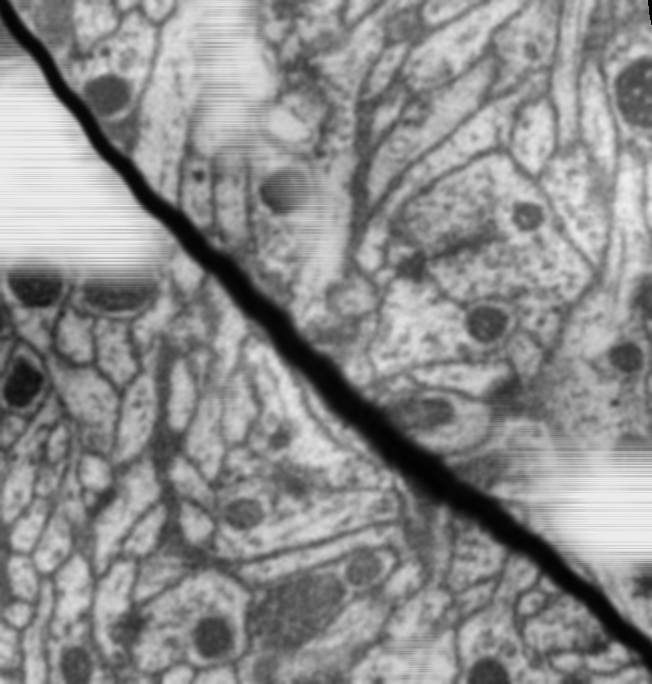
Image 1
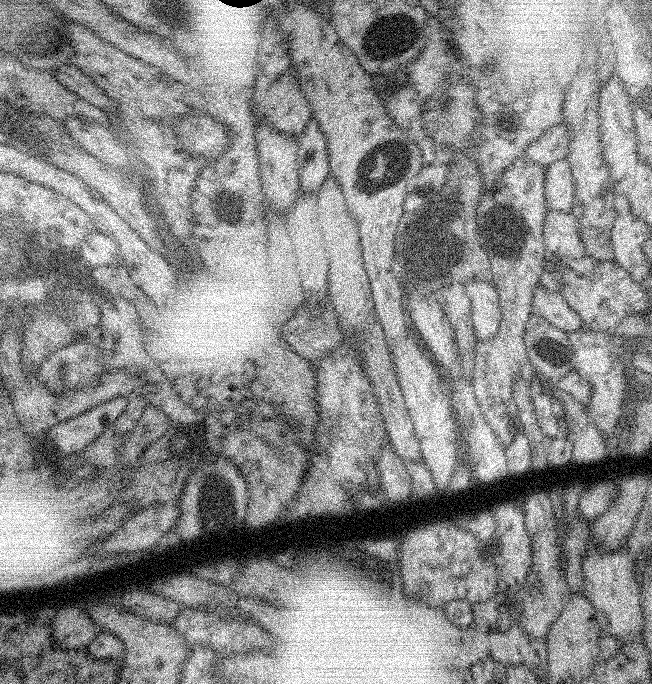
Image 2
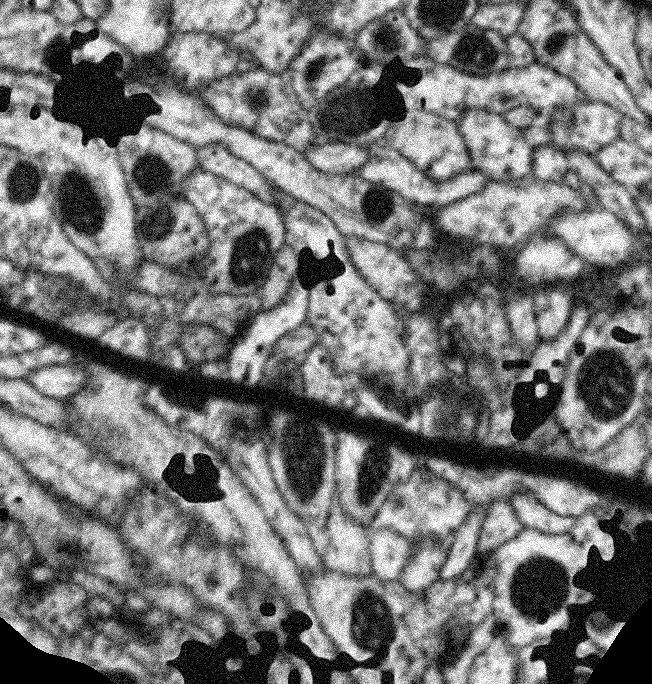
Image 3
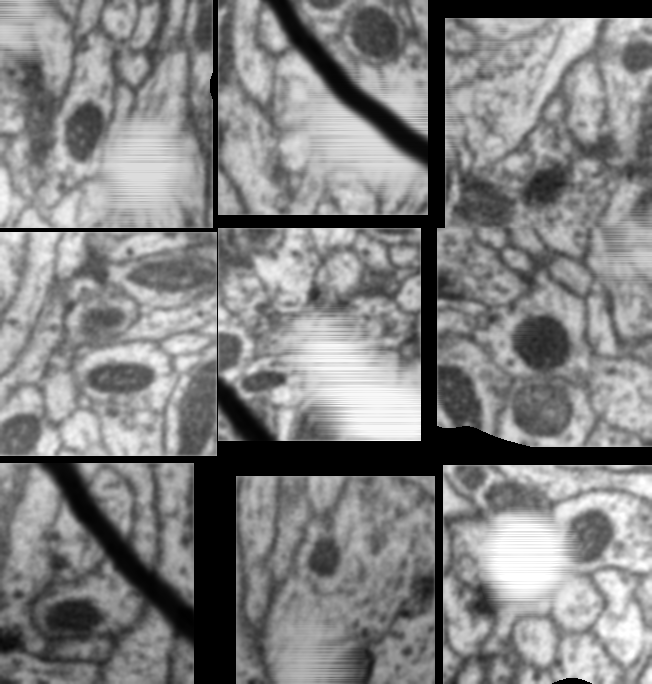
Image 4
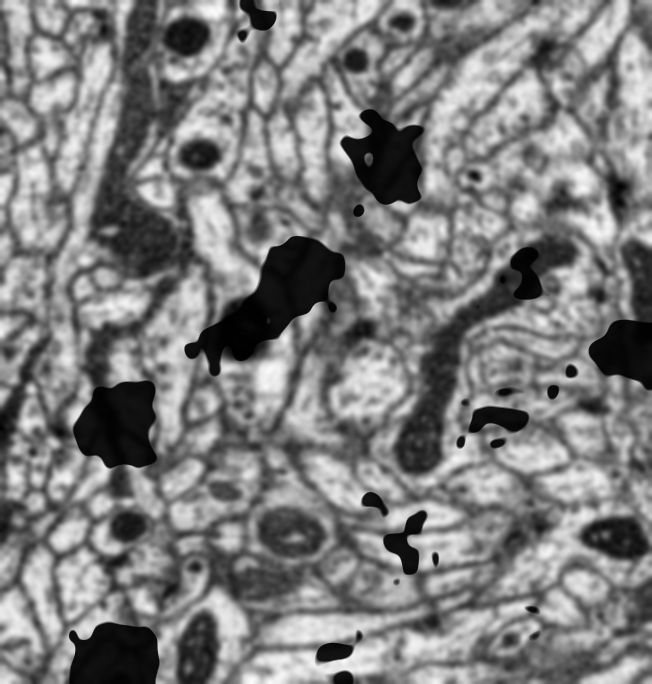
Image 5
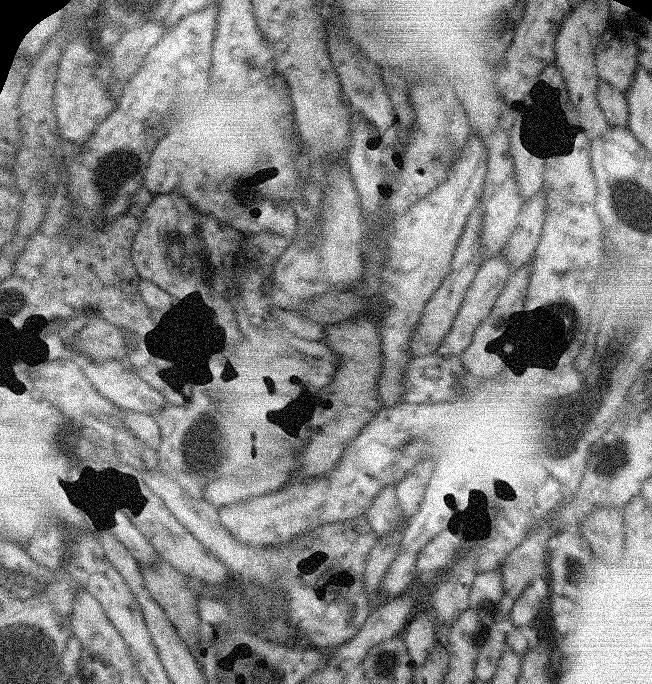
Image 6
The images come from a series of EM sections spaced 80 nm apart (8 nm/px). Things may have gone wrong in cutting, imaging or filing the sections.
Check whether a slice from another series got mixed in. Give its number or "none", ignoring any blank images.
none

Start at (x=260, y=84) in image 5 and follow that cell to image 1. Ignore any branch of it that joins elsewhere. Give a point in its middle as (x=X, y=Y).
(x=195, y=197)

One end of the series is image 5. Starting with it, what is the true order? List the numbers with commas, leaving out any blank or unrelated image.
5, 6, 2, 1, 4, 3

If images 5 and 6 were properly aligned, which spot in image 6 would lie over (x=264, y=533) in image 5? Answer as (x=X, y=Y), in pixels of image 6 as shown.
(x=275, y=620)

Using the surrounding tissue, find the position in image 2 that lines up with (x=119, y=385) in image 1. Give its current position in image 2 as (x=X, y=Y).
(x=476, y=385)

